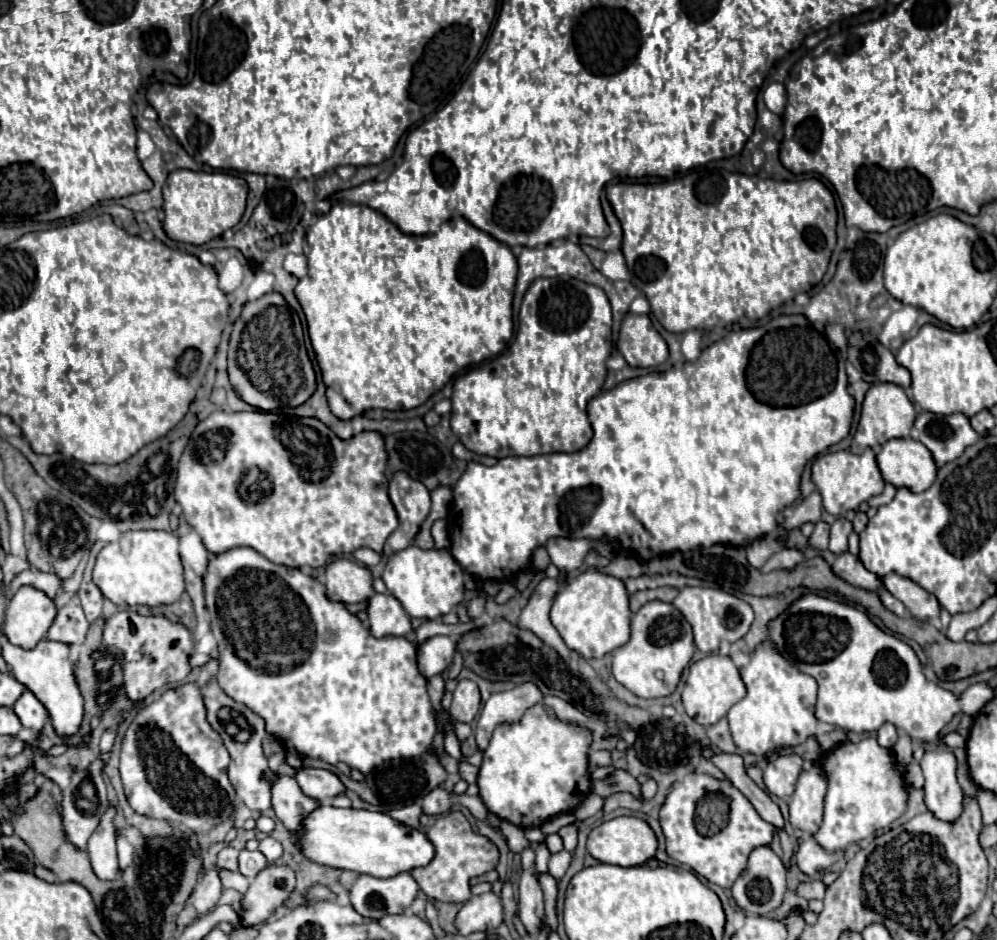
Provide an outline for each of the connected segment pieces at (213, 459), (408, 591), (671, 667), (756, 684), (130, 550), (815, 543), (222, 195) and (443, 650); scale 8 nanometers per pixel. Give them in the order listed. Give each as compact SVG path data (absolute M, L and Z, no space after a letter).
M216 410L206 420L202 420L192 432L192 438L190 438L190 442L180 458L180 464L178 464L174 498L176 498L176 502L180 502L186 520L202 536L204 546L210 554L220 554L220 552L226 552L236 546L250 546L274 564L284 564L290 568L304 568L304 566L318 568L318 566L324 566L332 556L348 556L354 550L362 548L366 544L366 538L370 538L370 536L372 536L372 548L378 554L382 554L382 548L384 548L388 536L398 526L394 506L388 498L388 478L384 472L386 472L386 450L384 450L384 440L378 432L360 432L352 440L340 440L326 424L322 424L316 418L298 418L298 416L260 412L260 410L252 410L252 412Z
M420 546L400 550L388 558L382 580L388 592L400 600L412 618L436 620L448 614L464 598L464 572L448 550L422 550Z
M654 600L632 616L630 640L612 652L612 674L640 698L670 696L680 682L682 670L690 664L694 650L692 628L684 616L672 604Z
M772 640L754 648L748 666L740 668L740 676L748 694L728 712L730 732L740 752L766 756L778 748L804 744L810 736L814 736L818 724L814 716L818 684L812 676L794 668L794 664L778 652Z
M130 530L116 542L110 542L96 556L94 582L102 594L118 608L136 604L160 606L172 604L184 592L184 568L178 554L178 536L164 530Z
M818 522L818 524L814 526L812 536L808 538L810 548L814 548L816 552L826 550L826 548L828 548L828 530L830 530L830 526L828 526L826 522Z
M174 170L164 188L164 232L176 242L186 242L202 246L226 230L234 228L246 210L248 184L240 176L220 174L220 172L192 172Z
M434 636L418 646L418 668L430 678L442 674L452 664L452 656L456 650L456 642L448 636Z

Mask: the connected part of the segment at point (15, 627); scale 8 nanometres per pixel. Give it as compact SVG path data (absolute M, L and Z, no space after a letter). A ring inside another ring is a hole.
M22 586L8 602L4 634L20 648L34 648L56 620L56 604L42 590Z

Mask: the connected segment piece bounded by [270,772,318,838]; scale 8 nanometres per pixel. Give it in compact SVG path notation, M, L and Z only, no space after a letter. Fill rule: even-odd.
M274 772L274 780L270 784L272 792L272 810L278 816L278 820L290 830L294 836L304 836L304 818L318 808L318 802L314 798L308 798L296 778L288 774Z

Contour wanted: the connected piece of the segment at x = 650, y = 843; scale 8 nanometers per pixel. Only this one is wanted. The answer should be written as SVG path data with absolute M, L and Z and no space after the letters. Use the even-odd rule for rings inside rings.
M620 816L620 818L608 820L608 822L596 826L590 832L586 846L588 846L588 852L604 864L618 864L618 866L632 868L632 866L642 866L644 862L648 862L656 856L658 838L644 820L634 818L634 816Z

